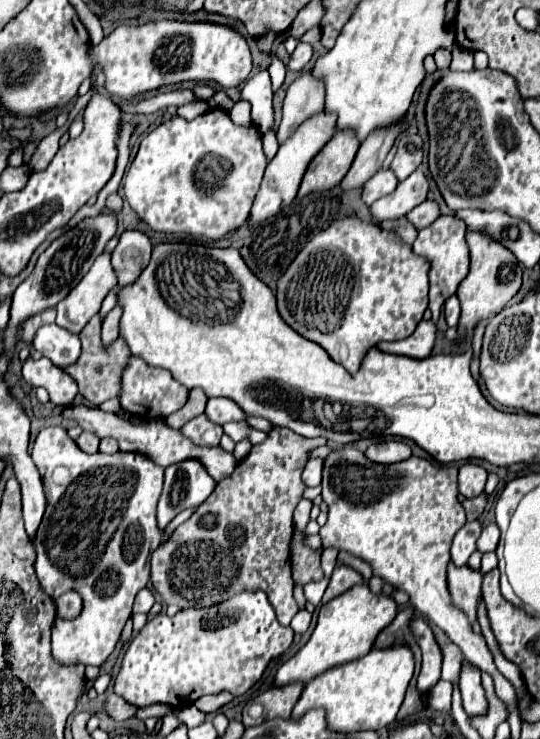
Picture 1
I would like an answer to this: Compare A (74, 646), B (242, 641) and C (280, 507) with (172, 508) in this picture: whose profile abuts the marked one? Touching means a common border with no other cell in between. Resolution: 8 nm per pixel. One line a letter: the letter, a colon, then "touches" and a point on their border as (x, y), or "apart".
A: touches (158, 501)
B: apart
C: touches (208, 495)

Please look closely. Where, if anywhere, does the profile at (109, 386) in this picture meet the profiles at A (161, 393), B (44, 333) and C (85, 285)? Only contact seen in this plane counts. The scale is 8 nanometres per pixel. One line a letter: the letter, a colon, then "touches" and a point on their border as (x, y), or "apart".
A: touches (122, 375)
B: touches (80, 353)
C: touches (88, 322)

